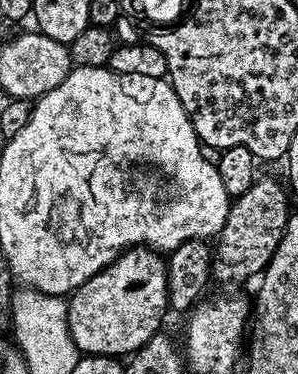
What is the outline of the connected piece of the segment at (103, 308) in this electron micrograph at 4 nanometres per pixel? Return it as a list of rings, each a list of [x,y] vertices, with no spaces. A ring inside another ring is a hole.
[[[131,247],[123,250],[118,258],[114,259],[108,266],[100,273],[96,273],[88,281],[84,281],[84,285],[80,285],[69,296],[66,312],[68,313],[68,329],[72,333],[72,341],[78,346],[79,352],[82,355],[113,355],[115,357],[133,356],[135,351],[139,351],[151,337],[159,334],[162,323],[162,318],[168,315],[168,308],[170,302],[168,301],[168,277],[166,276],[166,259],[163,258],[159,252],[152,251],[148,247]]]

